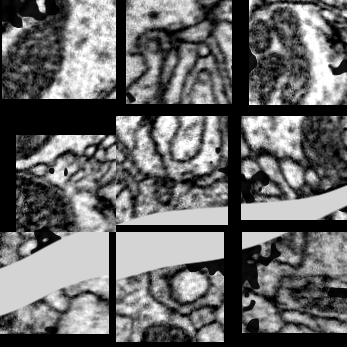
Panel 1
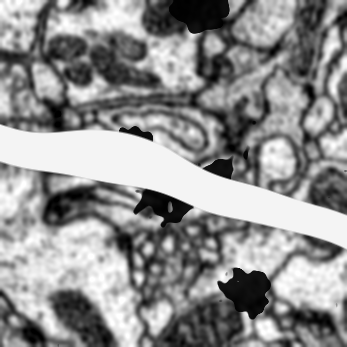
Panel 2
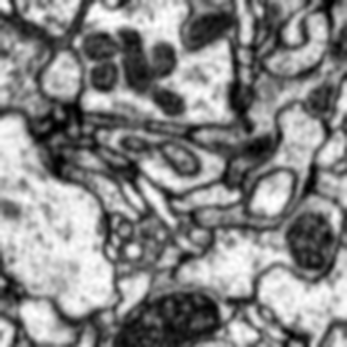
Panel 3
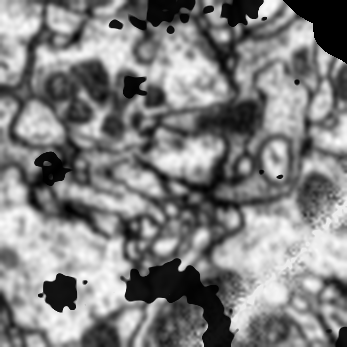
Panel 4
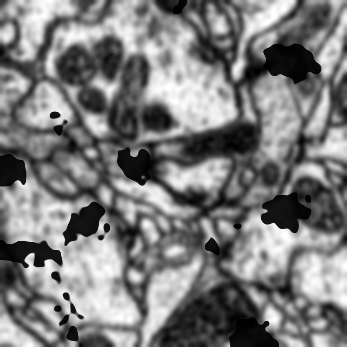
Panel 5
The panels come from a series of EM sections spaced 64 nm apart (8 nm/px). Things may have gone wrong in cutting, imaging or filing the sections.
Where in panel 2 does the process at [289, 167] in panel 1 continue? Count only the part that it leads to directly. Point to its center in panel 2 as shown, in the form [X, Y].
[213, 44]

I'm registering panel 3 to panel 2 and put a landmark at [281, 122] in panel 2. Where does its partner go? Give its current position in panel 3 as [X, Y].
[289, 153]

